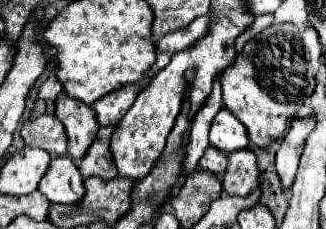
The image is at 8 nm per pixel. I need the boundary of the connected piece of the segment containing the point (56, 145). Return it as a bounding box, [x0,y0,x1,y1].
[21,114,67,156]

